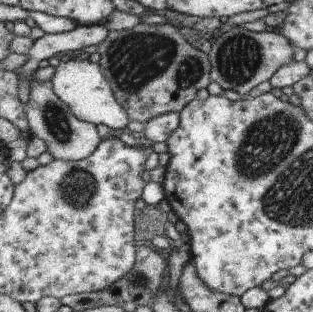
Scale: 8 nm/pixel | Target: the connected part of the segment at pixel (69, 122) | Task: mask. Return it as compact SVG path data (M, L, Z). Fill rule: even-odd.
M33 73L29 80L31 96L26 110L30 132L48 142L48 151L55 157L54 159L78 161L91 156L103 142L101 135L98 134L98 128L93 123L82 121L74 115L71 107L55 94L52 80L41 82L36 73Z

